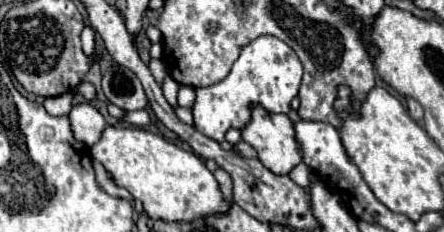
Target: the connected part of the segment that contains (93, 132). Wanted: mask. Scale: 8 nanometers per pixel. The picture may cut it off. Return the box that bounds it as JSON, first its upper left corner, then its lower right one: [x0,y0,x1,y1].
[69,104,109,146]

